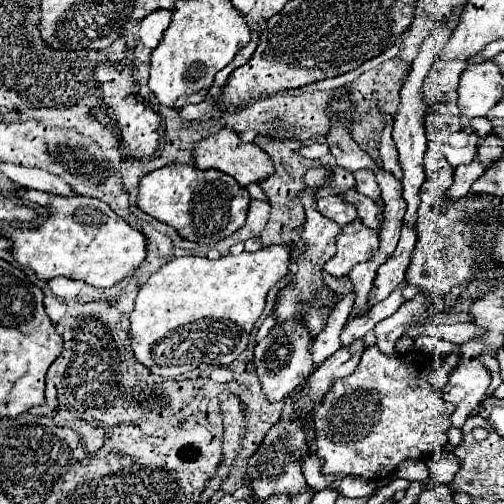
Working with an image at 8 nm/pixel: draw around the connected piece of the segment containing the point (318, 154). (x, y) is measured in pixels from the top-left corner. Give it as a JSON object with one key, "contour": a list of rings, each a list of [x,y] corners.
{"contour":[[[312,143],[312,145],[300,147],[298,153],[302,153],[304,157],[310,157],[310,159],[322,159],[322,157],[330,155],[330,147],[322,145],[322,143]]]}

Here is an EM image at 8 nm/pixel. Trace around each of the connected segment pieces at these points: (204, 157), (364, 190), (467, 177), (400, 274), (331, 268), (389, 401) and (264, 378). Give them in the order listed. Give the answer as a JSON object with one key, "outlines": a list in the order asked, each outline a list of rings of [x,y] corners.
{"outlines":[[[[224,127],[220,131],[200,139],[198,143],[194,143],[192,157],[194,157],[194,165],[198,169],[218,169],[226,175],[232,175],[240,187],[246,187],[248,183],[260,181],[274,173],[274,167],[272,167],[268,155],[256,143],[242,143],[238,133],[232,131],[230,127]]],[[[358,171],[354,173],[354,179],[356,179],[356,191],[366,195],[366,197],[374,197],[374,201],[378,201],[378,209],[382,209],[382,213],[378,213],[378,219],[380,223],[384,221],[384,201],[380,197],[380,187],[374,179],[374,175],[370,171]]],[[[478,157],[470,163],[470,165],[458,165],[456,173],[454,173],[454,185],[446,191],[446,197],[450,201],[464,197],[470,191],[470,185],[486,171],[486,167],[482,167],[482,161],[478,161]]],[[[404,223],[396,251],[378,269],[378,275],[374,279],[374,287],[372,287],[372,293],[370,293],[370,301],[368,301],[370,307],[376,305],[378,301],[386,299],[404,281],[404,271],[406,271],[406,267],[410,263],[410,255],[412,255],[414,245],[416,245],[416,229],[408,227]]],[[[358,219],[344,225],[342,233],[336,237],[336,255],[326,261],[324,269],[334,277],[344,277],[356,263],[368,261],[380,245],[378,233],[364,227]]],[[[368,347],[362,353],[356,371],[338,379],[316,407],[316,455],[322,459],[322,473],[336,475],[340,479],[346,475],[356,475],[370,481],[382,481],[390,477],[406,459],[420,459],[422,455],[435,459],[440,457],[448,443],[448,429],[452,427],[450,415],[454,413],[454,405],[446,403],[442,395],[430,387],[430,371],[434,369],[426,367],[420,353],[406,353],[406,359],[400,355],[386,357],[378,351],[378,347]]],[[[286,323],[286,327],[278,327],[278,325],[272,327],[270,335],[256,345],[254,365],[266,401],[270,403],[282,401],[312,373],[312,355],[308,351],[310,343],[312,339],[302,323]]]]}

